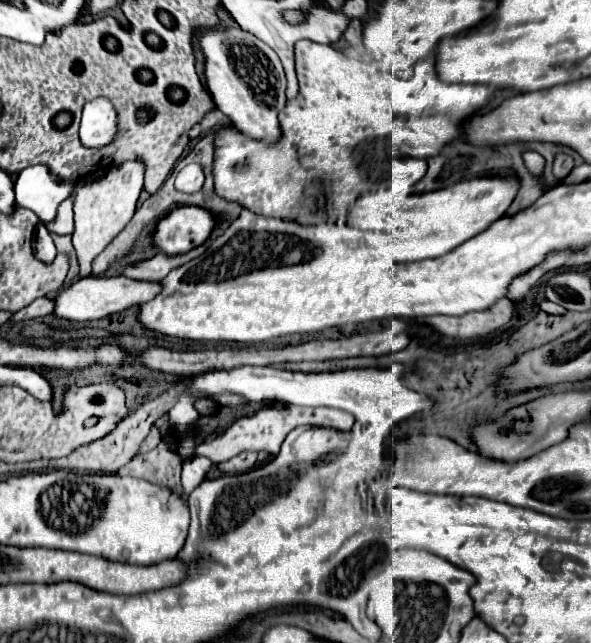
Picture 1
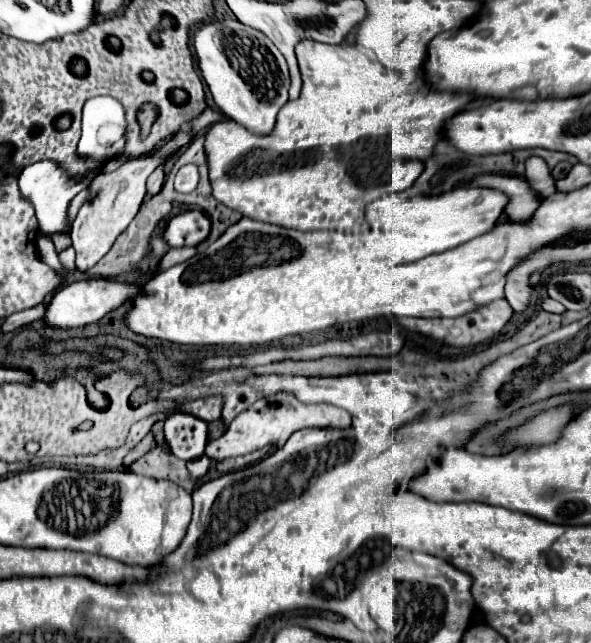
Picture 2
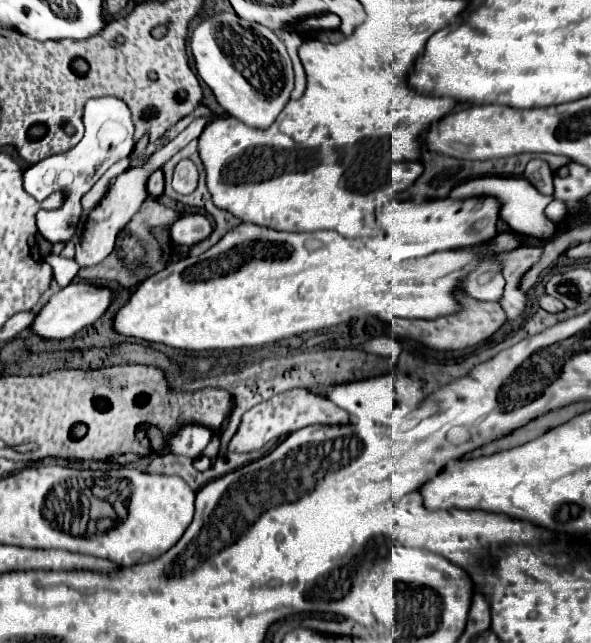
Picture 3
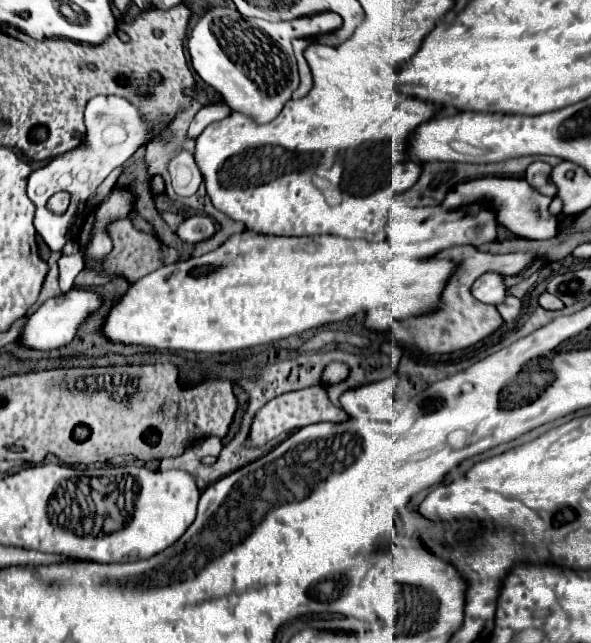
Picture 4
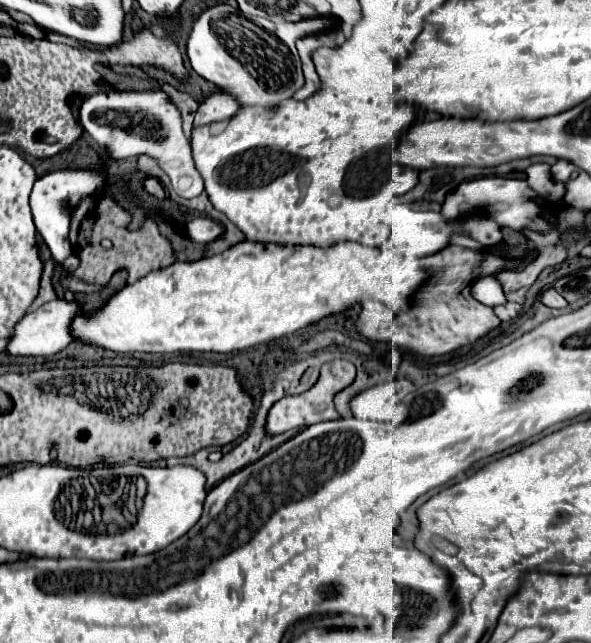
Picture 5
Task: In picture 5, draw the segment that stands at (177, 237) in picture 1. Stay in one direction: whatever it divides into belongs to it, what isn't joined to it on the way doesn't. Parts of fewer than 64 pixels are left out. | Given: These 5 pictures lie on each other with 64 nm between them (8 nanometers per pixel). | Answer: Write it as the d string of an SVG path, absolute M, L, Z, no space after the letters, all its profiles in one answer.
M200 216L186 224L186 232L188 232L190 240L200 242L200 244L210 244L212 240L220 238L220 234L224 234L224 228L220 224L216 224L212 218Z

